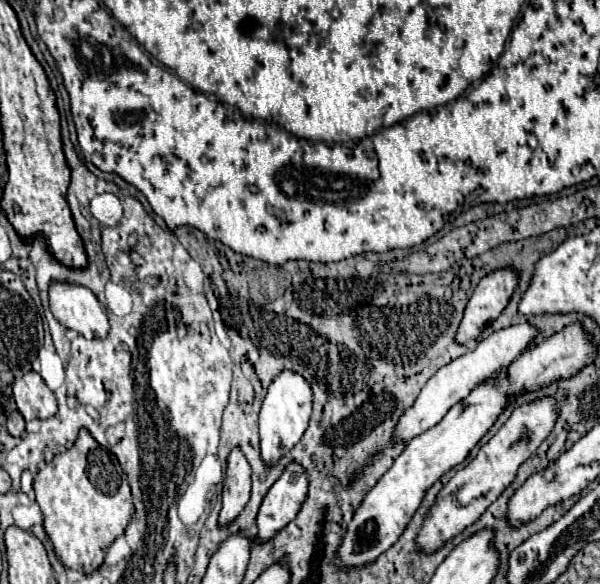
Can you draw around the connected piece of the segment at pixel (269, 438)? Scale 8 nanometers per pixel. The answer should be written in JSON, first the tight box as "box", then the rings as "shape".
{"box":[260,371,312,465],"shape":[[[282,371],[282,375],[278,375],[272,381],[260,411],[260,453],[266,465],[276,465],[278,459],[284,457],[300,441],[302,433],[308,427],[310,413],[312,413],[312,391],[306,379],[292,371]]]}

